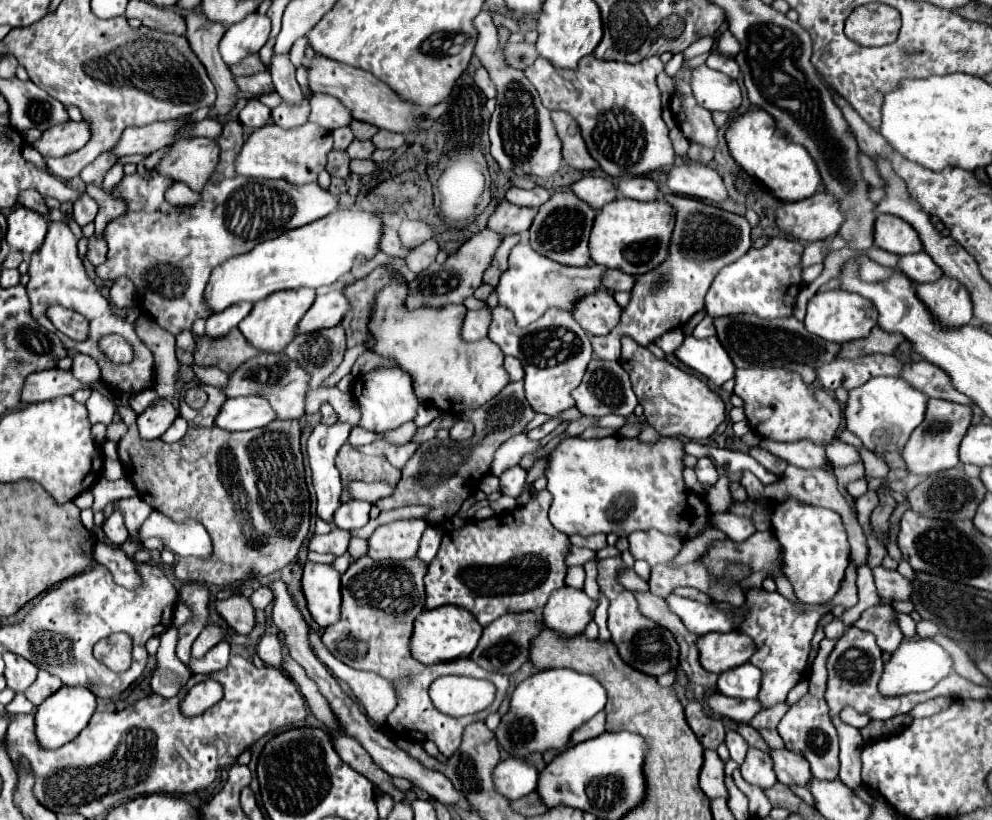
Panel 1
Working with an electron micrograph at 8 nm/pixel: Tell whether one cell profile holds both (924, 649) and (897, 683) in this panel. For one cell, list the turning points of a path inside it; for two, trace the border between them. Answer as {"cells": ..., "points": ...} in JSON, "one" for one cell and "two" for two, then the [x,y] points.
{"cells":"one","points":[[913,667]]}

